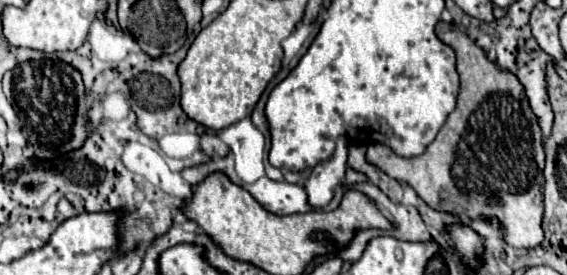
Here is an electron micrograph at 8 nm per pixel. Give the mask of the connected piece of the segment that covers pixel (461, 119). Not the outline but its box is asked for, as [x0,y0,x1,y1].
[368,21,544,247]

